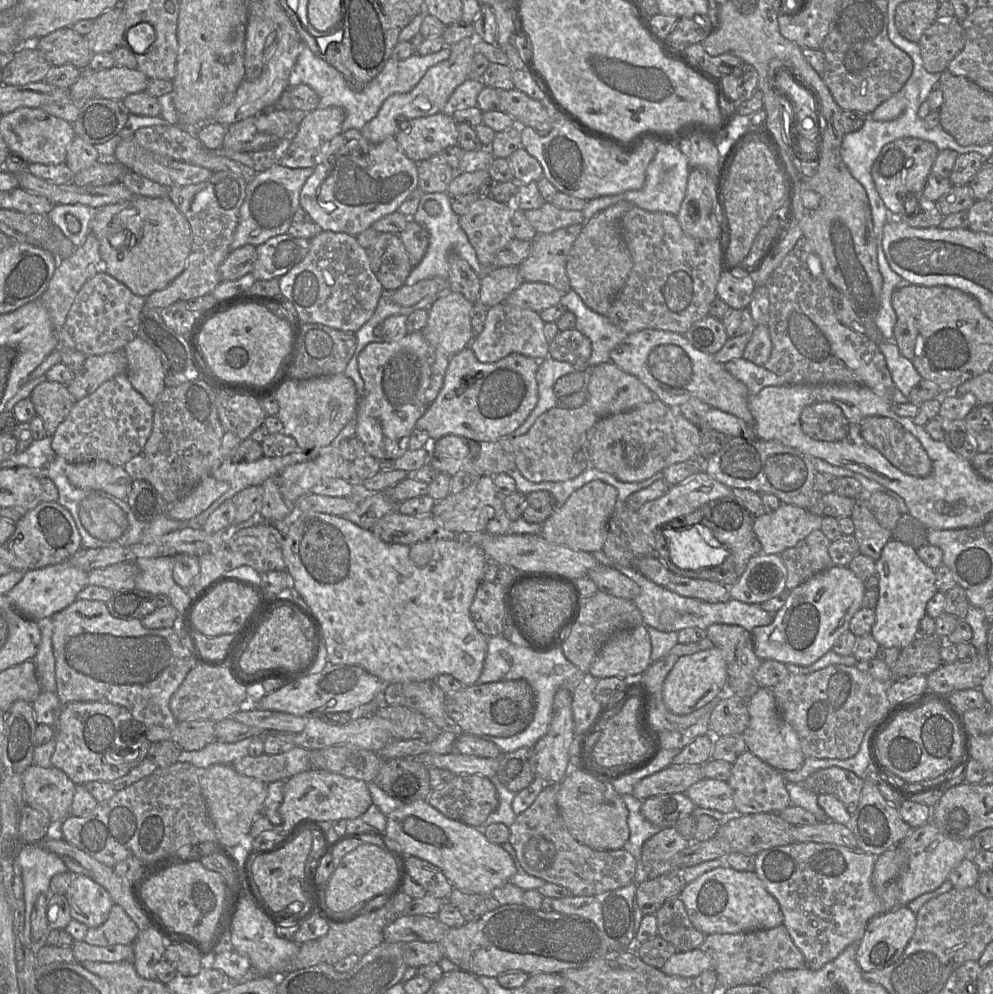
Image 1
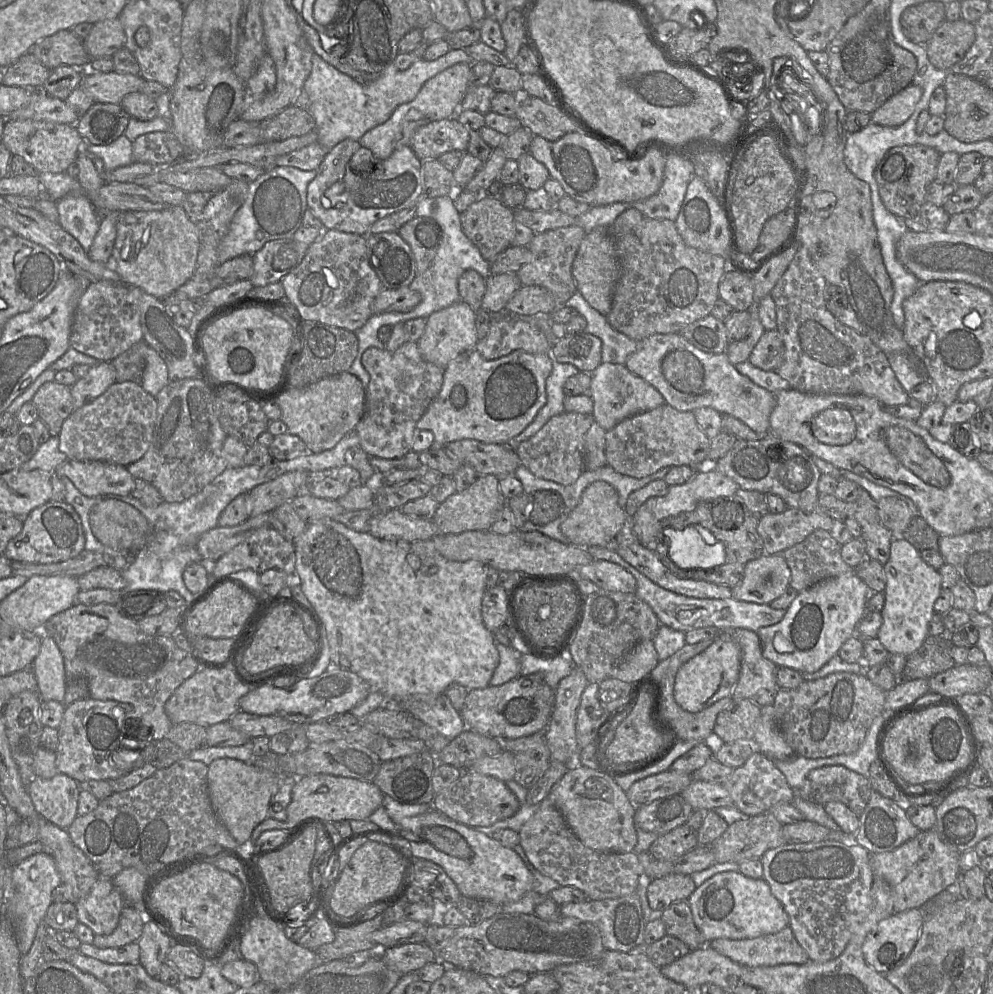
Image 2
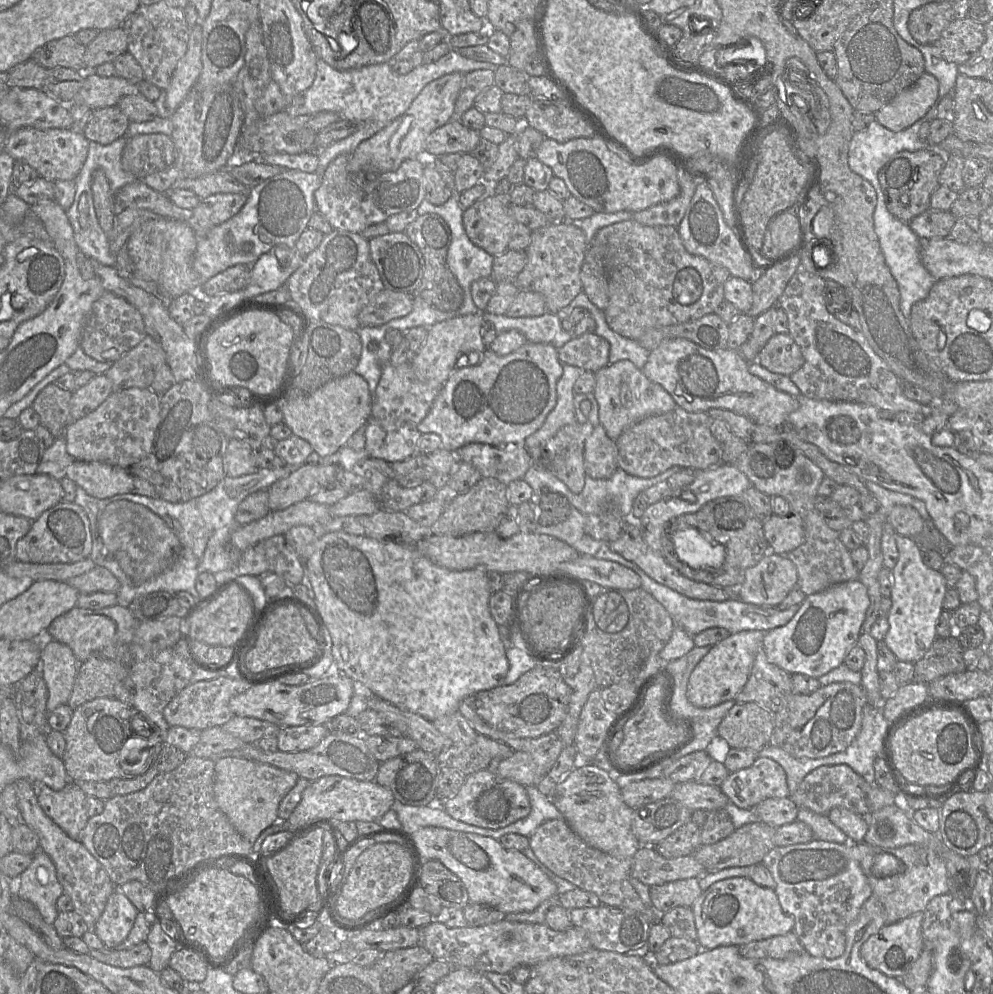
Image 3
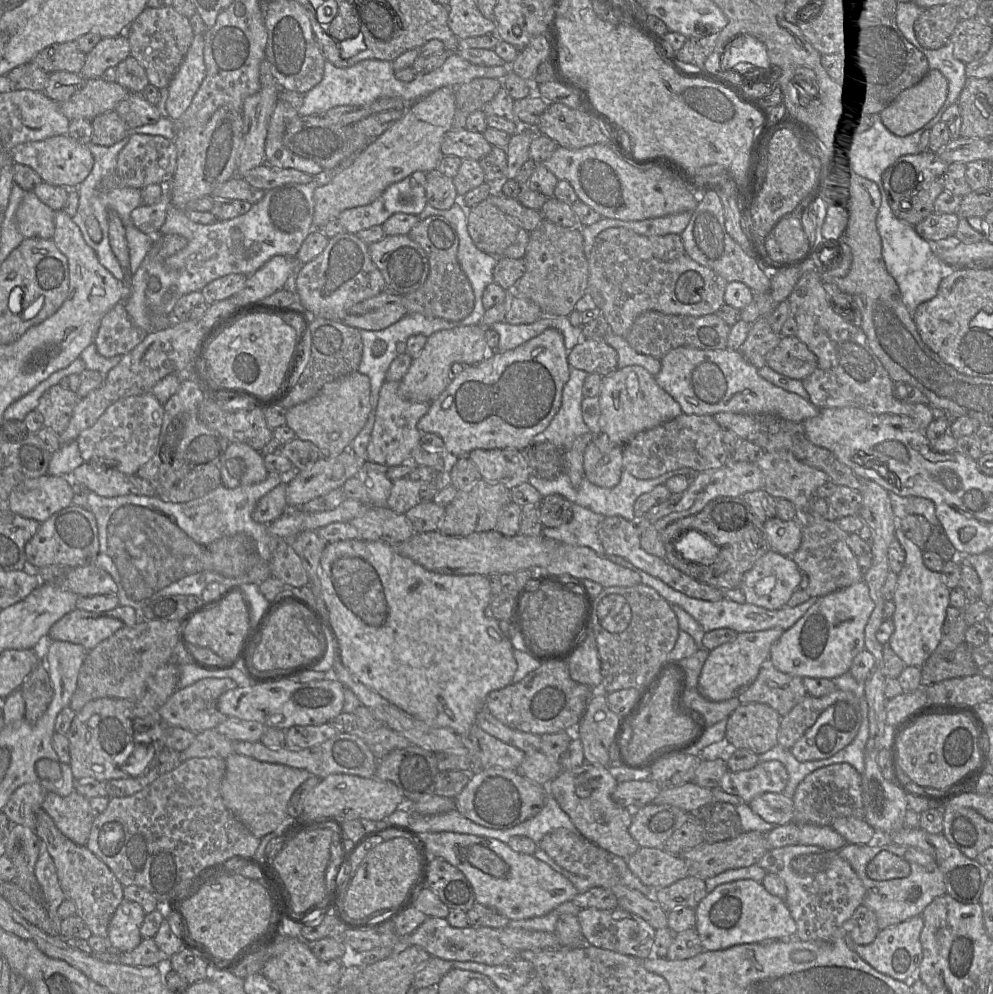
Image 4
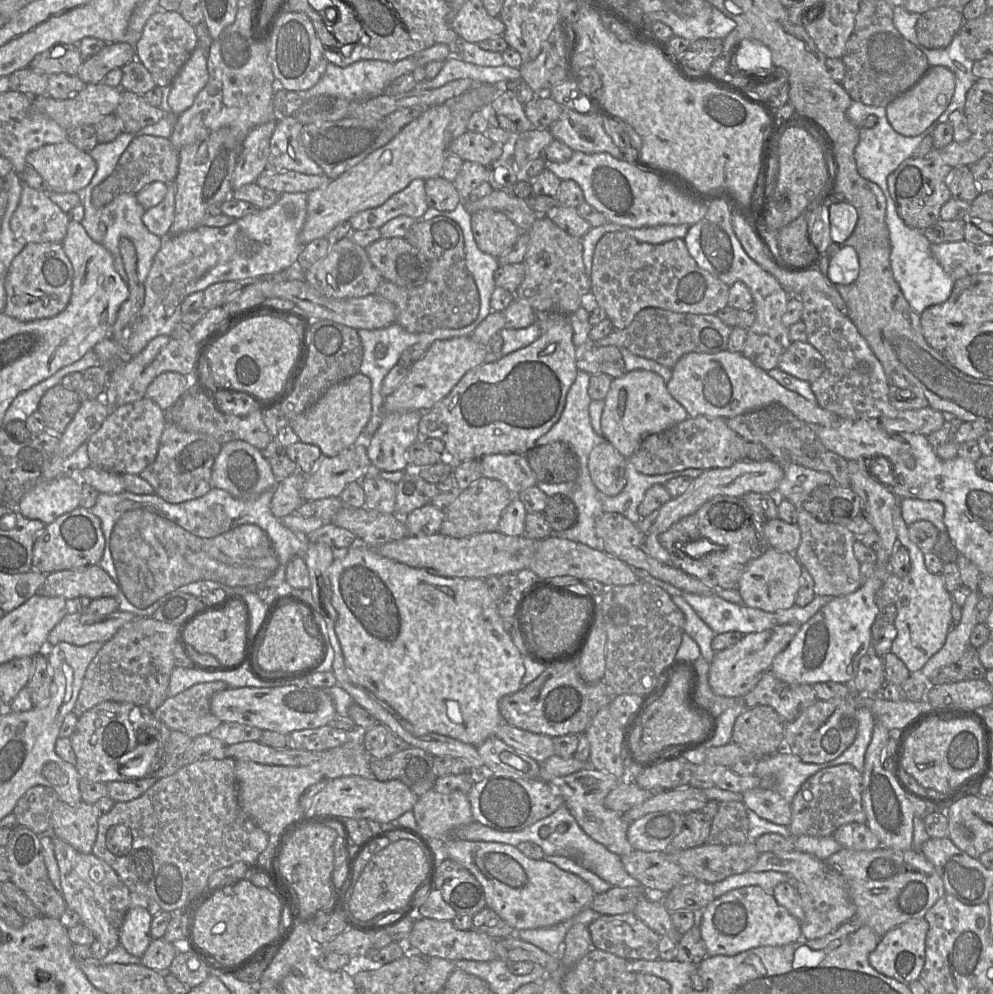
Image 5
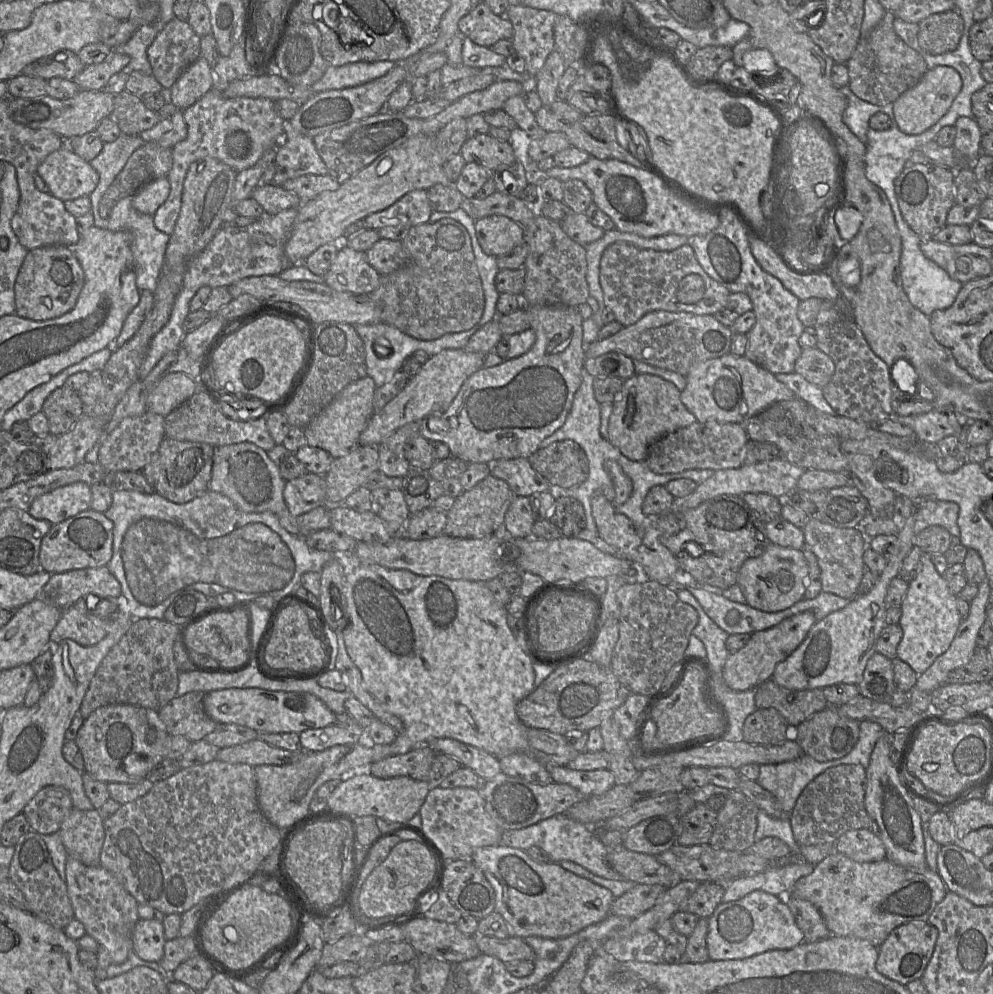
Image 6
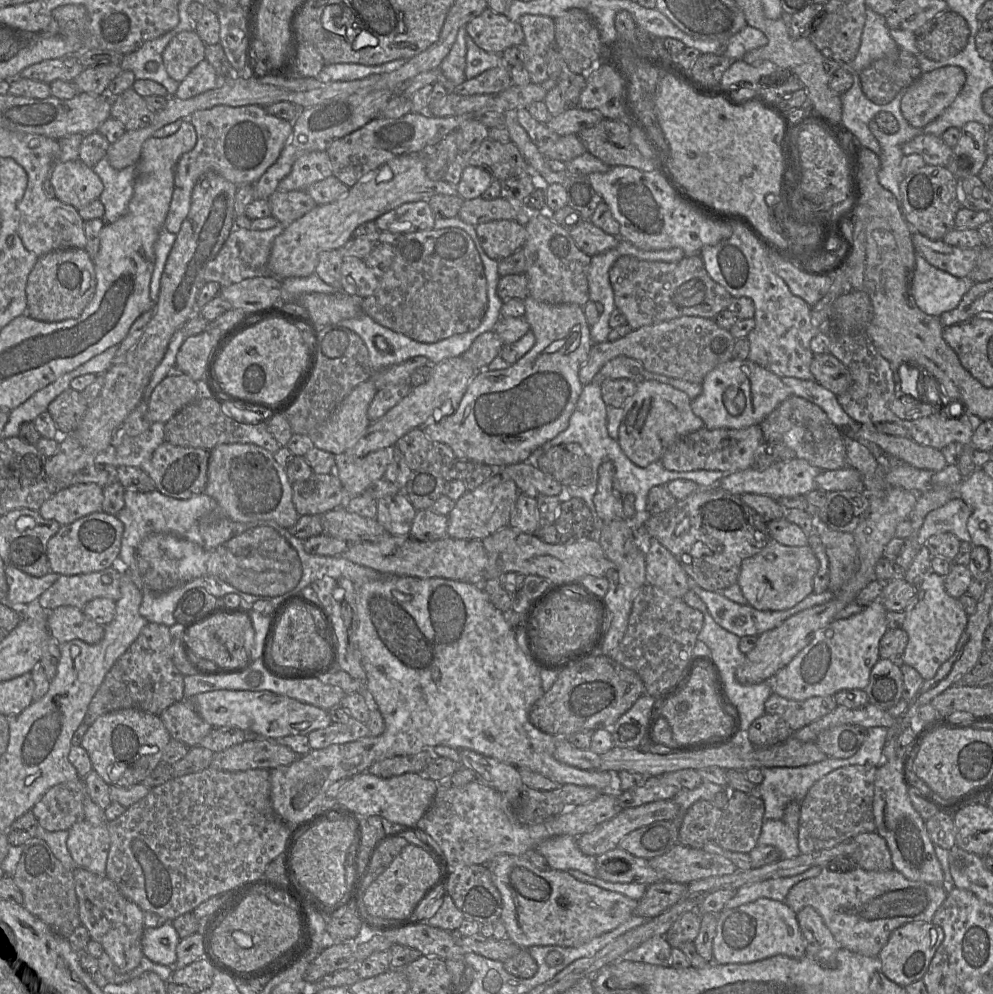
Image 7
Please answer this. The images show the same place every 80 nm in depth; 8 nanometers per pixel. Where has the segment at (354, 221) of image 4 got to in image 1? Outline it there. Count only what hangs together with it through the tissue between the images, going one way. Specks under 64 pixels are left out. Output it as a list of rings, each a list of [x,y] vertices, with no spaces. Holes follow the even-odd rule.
[[[360,130],[341,132],[329,142],[322,161],[314,167],[314,173],[304,183],[300,192],[300,207],[323,231],[356,236],[372,227],[380,218],[397,211],[403,201],[418,188],[417,167],[418,164],[405,155],[394,137],[374,144]]]

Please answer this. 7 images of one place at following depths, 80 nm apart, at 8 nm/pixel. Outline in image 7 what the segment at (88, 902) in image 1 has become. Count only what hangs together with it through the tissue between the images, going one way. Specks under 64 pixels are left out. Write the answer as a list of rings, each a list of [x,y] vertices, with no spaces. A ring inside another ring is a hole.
[[[171,924],[144,928],[141,945],[146,958],[154,963],[174,967],[177,959],[176,947],[181,938]]]

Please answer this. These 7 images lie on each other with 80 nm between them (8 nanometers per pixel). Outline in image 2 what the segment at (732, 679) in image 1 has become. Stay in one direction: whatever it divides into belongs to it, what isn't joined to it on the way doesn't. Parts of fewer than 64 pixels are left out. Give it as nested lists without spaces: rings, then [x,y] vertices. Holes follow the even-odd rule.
[[[748,629],[720,630],[718,638],[731,639],[739,646],[741,651],[739,678],[730,695],[732,699],[748,699],[760,707],[773,706],[775,697],[780,689],[776,678],[778,666],[763,656],[759,636]]]

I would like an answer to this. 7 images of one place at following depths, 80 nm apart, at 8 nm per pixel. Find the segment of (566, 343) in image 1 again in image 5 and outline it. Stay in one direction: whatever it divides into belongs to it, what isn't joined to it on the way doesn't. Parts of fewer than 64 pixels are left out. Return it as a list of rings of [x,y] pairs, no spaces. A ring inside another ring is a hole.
[[[593,343],[577,348],[577,367],[590,375],[607,375],[612,379],[627,373],[621,352],[615,346],[596,346]]]

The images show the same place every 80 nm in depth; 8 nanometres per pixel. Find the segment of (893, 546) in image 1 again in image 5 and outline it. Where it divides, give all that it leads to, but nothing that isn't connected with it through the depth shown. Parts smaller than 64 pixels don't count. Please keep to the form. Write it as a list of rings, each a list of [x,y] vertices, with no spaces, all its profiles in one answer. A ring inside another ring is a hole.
[[[899,505],[893,511],[893,521],[897,538],[910,556],[910,571],[901,579],[895,606],[897,615],[894,626],[897,636],[892,642],[891,652],[900,658],[910,672],[920,671],[926,662],[938,652],[945,643],[946,636],[952,626],[951,593],[947,591],[941,574],[930,572],[924,562],[924,553],[908,536],[908,526],[901,515]]]

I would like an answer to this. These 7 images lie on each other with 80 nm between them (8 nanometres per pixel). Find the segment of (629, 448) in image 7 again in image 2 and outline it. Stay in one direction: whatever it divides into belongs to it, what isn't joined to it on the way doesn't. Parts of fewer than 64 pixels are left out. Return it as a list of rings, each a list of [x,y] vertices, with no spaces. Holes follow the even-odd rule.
[[[602,362],[591,373],[588,394],[593,400],[593,419],[606,432],[630,416],[665,404],[663,396],[655,387],[630,372],[624,364]]]

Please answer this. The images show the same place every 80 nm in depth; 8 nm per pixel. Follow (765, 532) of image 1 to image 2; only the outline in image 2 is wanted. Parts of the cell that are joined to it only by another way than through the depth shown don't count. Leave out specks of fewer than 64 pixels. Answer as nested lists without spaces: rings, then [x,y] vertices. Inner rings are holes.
[[[787,507],[781,513],[768,513],[760,518],[757,532],[763,540],[765,555],[782,554],[817,529],[829,532],[833,523],[834,519],[818,511],[805,513]]]

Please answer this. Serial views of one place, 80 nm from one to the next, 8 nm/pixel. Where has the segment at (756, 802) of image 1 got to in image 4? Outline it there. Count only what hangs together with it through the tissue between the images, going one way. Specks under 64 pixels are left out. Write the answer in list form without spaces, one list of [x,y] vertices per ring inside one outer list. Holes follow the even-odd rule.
[[[771,760],[760,762],[750,770],[727,771],[721,779],[720,787],[749,804],[764,793],[782,793],[787,782],[788,772],[784,765],[777,760]]]

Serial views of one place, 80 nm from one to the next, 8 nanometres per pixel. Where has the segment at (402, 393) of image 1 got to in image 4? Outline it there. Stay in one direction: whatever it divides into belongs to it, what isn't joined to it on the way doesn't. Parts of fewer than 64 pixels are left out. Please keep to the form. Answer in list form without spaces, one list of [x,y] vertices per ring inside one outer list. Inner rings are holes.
[[[384,381],[379,392],[375,423],[366,450],[366,459],[385,466],[398,466],[411,461],[413,449],[420,444],[417,424],[430,408],[428,402],[412,402],[398,394],[399,382]]]

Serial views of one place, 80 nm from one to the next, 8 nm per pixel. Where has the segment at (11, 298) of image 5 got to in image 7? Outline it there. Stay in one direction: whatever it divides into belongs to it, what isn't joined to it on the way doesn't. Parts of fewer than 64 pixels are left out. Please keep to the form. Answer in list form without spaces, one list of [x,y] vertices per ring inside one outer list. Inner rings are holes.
[[[63,249],[49,252],[38,257],[28,276],[25,314],[44,322],[77,318],[93,298],[95,289],[94,262],[85,249]]]

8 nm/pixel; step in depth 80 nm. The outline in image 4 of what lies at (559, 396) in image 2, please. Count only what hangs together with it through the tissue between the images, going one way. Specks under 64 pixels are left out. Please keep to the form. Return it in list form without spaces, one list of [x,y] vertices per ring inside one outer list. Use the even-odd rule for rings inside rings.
[[[571,368],[569,380],[563,389],[559,411],[549,426],[537,434],[532,442],[549,442],[566,450],[578,437],[590,432],[582,414],[582,388],[587,375],[585,371]]]

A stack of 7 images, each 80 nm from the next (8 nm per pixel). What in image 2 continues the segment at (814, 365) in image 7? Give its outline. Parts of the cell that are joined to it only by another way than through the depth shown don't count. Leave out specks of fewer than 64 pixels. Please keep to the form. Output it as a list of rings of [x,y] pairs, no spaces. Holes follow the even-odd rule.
[[[765,330],[753,348],[748,361],[764,370],[776,371],[784,358],[784,344],[777,330]]]

